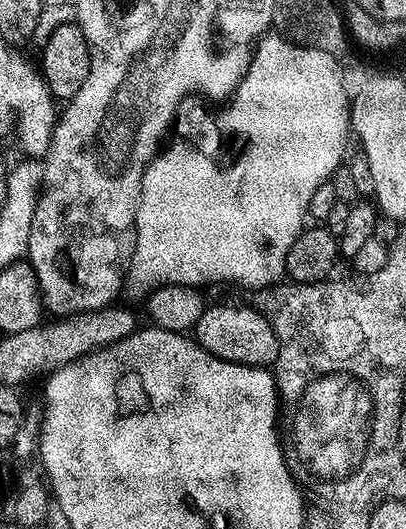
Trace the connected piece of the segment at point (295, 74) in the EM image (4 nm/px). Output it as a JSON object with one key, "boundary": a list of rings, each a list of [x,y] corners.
{"boundary":[[[277,33],[266,34],[256,44],[247,73],[231,99],[239,109],[239,117],[243,119],[243,126],[251,137],[251,153],[232,178],[222,179],[216,184],[215,194],[209,194],[208,187],[209,183],[211,184],[211,179],[208,174],[203,173],[201,164],[186,162],[183,153],[171,153],[166,150],[163,158],[159,157],[150,163],[141,178],[141,200],[137,206],[137,244],[133,250],[131,279],[134,279],[139,286],[145,287],[144,289],[161,287],[164,283],[187,285],[198,289],[204,288],[204,283],[238,283],[241,287],[256,289],[271,287],[274,283],[282,282],[285,275],[285,258],[291,245],[295,245],[295,241],[306,226],[309,202],[312,195],[315,194],[315,189],[326,186],[346,158],[345,145],[349,139],[351,140],[351,124],[349,122],[351,100],[343,89],[343,79],[339,65],[330,54],[320,52],[319,49],[299,47]]]}

